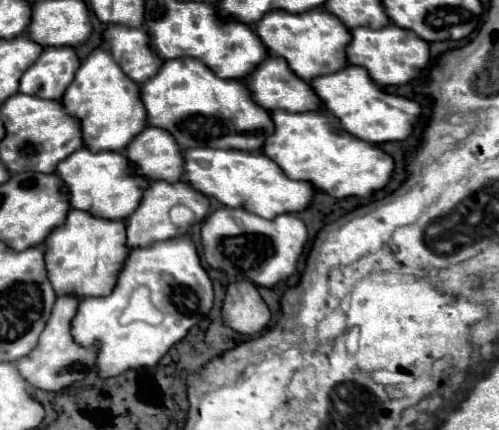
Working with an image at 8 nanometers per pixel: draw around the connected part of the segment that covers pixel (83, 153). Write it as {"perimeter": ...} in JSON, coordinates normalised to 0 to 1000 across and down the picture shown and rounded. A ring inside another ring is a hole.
{"perimeter":[[[162,344],[118,381],[114,409],[130,423],[130,442],[142,451],[142,484],[174,488],[218,512],[246,512],[263,502],[263,493],[279,479],[287,447],[299,437],[299,419],[271,400],[263,372],[255,372],[246,353],[226,349],[186,353],[178,344]]]}

